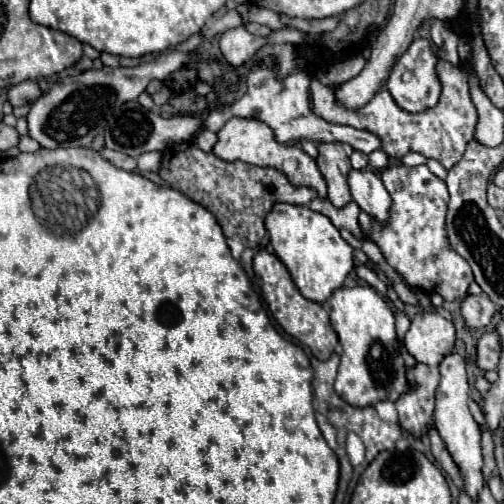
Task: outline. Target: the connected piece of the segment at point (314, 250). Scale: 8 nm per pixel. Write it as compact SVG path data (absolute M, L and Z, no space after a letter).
M277 202L265 216L265 228L275 256L287 266L295 286L307 300L325 302L353 270L353 248L341 238L329 218L307 206Z

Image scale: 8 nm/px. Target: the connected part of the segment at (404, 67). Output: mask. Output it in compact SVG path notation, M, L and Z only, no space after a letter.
M415 38L409 50L395 62L391 76L387 78L387 84L385 84L385 88L389 90L389 94L393 96L399 108L403 108L405 112L423 112L437 104L441 94L441 84L435 74L435 64L437 64L437 54L433 50L431 40Z

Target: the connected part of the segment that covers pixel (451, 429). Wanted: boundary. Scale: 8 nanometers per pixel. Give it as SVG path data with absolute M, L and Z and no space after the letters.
M451 352L443 358L439 364L441 372L441 382L437 386L437 402L435 402L435 426L439 436L443 438L449 454L453 456L455 464L459 466L463 480L465 480L465 490L467 494L477 500L477 494L483 486L483 476L481 476L481 466L483 466L483 456L481 456L481 432L477 422L473 420L467 400L469 400L469 382L467 382L467 372L465 372L465 360L463 356Z

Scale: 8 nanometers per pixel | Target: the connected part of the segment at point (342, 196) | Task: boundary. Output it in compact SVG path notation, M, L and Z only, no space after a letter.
M343 142L319 144L317 166L327 182L327 200L335 208L343 208L353 200L347 184L347 176L351 172L351 164L349 164L351 152L353 148Z

